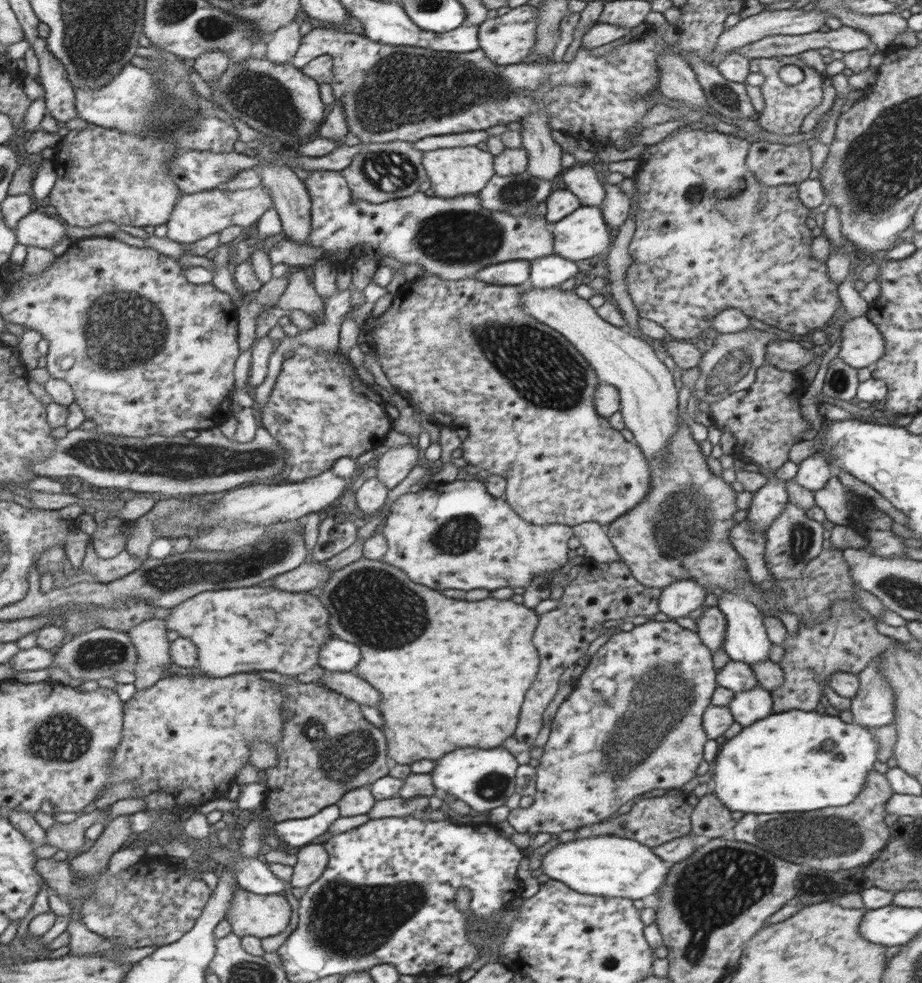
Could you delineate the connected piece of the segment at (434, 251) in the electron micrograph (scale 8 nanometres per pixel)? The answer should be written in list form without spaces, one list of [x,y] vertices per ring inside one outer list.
[[[316,170],[309,172],[305,182],[308,193],[312,197],[312,233],[307,241],[308,248],[323,250],[325,258],[336,253],[350,251],[351,256],[362,252],[370,253],[375,259],[392,257],[403,265],[418,263],[424,267],[427,276],[438,275],[444,279],[456,280],[476,276],[478,269],[492,264],[512,260],[528,260],[530,262],[542,256],[551,256],[553,250],[552,224],[544,216],[531,216],[524,212],[520,216],[512,216],[508,212],[496,212],[482,206],[479,194],[456,196],[456,198],[440,198],[427,196],[418,191],[401,199],[388,200],[382,204],[372,204],[366,200],[352,197],[346,180],[341,172]]]

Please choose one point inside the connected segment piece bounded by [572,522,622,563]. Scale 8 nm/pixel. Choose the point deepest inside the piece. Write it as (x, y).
(593, 536)

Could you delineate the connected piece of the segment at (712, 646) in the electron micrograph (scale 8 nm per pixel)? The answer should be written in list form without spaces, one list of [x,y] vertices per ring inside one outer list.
[[[707,606],[704,614],[697,620],[697,630],[702,643],[711,651],[721,651],[726,637],[727,621],[717,606]]]

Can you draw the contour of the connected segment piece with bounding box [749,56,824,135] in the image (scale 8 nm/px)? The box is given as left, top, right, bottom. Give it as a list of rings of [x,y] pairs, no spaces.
[[[796,56],[796,60],[786,60],[786,66],[788,64],[798,66],[804,73],[804,79],[798,84],[790,85],[780,79],[778,75],[780,69],[774,70],[768,62],[770,60],[758,58],[758,60],[750,59],[749,64],[750,72],[755,72],[755,74],[758,72],[758,74],[762,74],[765,78],[764,83],[760,86],[765,105],[765,108],[759,112],[759,118],[757,119],[760,127],[769,133],[779,135],[799,134],[803,120],[816,107],[820,106],[823,101],[824,92],[822,91],[822,82],[824,82],[824,74],[819,73],[813,67],[809,67],[806,65],[806,62]]]

